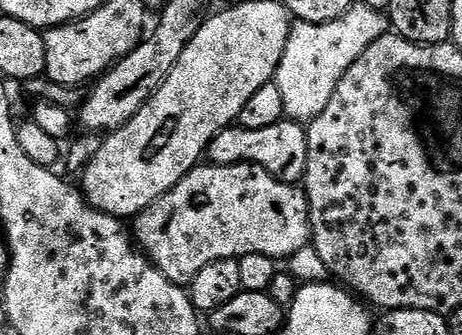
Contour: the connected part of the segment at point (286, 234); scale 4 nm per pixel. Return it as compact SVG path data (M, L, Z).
M200 164L191 170L180 182L174 186L165 196L161 196L149 208L145 208L133 219L133 238L140 250L150 258L156 268L171 282L180 284L190 284L193 276L197 276L197 272L201 272L201 268L205 268L205 264L213 264L213 260L221 260L222 258L244 258L246 254L260 254L261 256L269 256L276 260L288 260L293 257L297 251L306 247L311 240L311 221L309 220L309 212L307 211L306 193L298 185L284 182L282 177L271 174L268 170L261 169L260 166L252 166L244 164L242 166L213 166L210 164Z

